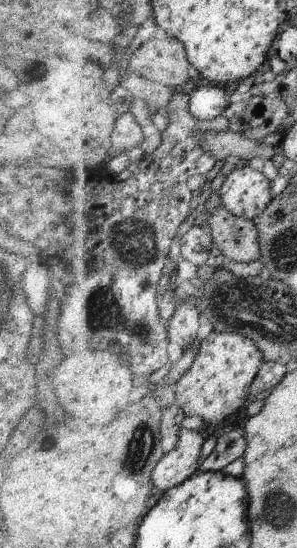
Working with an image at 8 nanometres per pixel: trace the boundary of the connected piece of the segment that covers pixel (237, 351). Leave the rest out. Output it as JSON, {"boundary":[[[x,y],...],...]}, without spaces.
{"boundary":[[[214,331],[202,342],[194,365],[175,386],[176,402],[187,416],[201,416],[210,424],[222,424],[249,405],[248,392],[265,363],[257,342],[240,333]]]}

